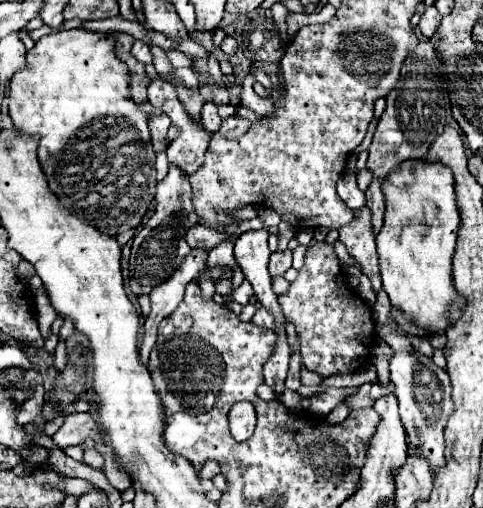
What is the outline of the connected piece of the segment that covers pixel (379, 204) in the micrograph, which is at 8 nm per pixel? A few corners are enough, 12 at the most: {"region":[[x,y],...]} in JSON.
{"region":[[372,179],[366,189],[366,205],[374,215],[374,233],[382,227],[386,199],[384,179]]}

